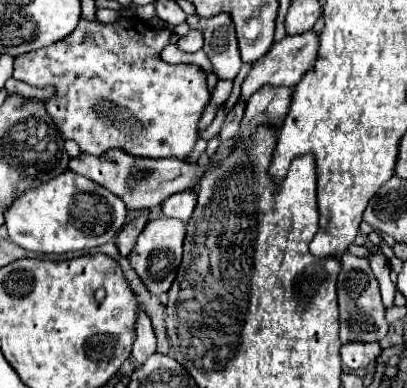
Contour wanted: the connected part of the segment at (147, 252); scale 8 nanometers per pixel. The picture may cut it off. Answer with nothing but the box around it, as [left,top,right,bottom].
[129,217,185,295]

